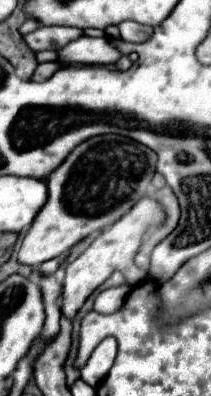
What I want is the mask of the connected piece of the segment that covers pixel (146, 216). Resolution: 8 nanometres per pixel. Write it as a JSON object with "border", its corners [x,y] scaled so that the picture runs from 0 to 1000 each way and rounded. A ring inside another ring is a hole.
{"border":[[[678,500],[640,515],[640,525],[621,525],[621,535],[602,535],[602,545],[573,545],[545,566],[526,566],[507,581],[479,581],[441,611],[422,616],[422,626],[365,646],[336,667],[318,667],[308,677],[308,707],[299,707],[299,737],[289,737],[289,783],[318,803],[346,803],[365,793],[365,783],[393,773],[393,763],[422,753],[422,742],[488,717],[545,682],[573,682],[602,717],[640,722],[649,712],[668,712],[697,687],[649,677],[630,652],[659,631],[668,601],[687,591],[687,581],[706,571],[754,571],[782,556],[782,540],[763,530],[763,520],[716,505],[716,500]]]}

